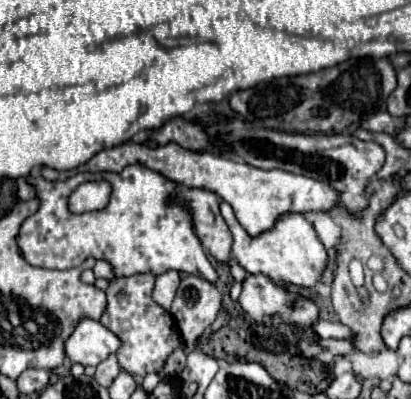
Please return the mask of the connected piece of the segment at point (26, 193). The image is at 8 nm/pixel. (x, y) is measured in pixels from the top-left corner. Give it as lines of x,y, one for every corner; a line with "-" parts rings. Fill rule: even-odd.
24,177
22,179
18,179
16,181
16,185
18,185
18,197
22,199
22,201
28,201
28,199
34,199
38,193
36,193
36,187
34,185
30,185

